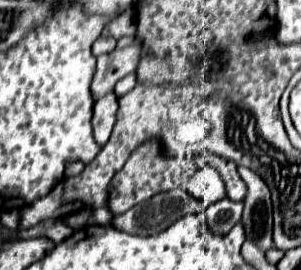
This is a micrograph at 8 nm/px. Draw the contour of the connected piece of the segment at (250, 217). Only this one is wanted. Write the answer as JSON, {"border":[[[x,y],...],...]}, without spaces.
{"border":[[[238,168],[242,180],[248,186],[248,194],[244,198],[244,214],[242,224],[246,230],[246,240],[254,242],[260,250],[270,250],[274,246],[272,240],[272,202],[270,190],[266,182],[258,174],[248,168]]]}

